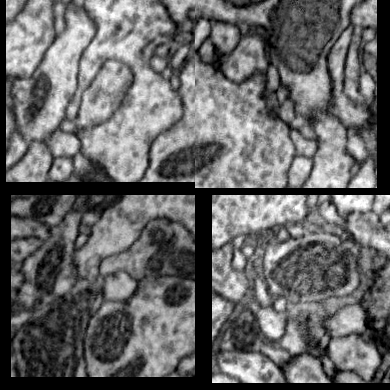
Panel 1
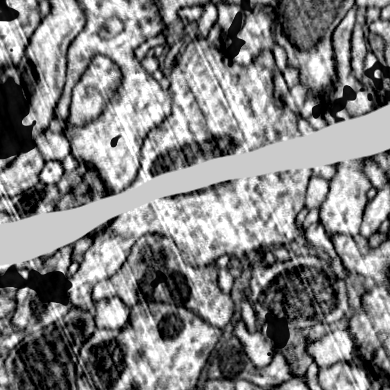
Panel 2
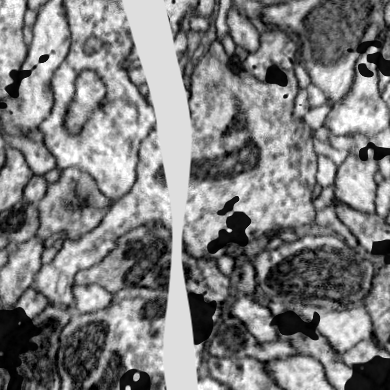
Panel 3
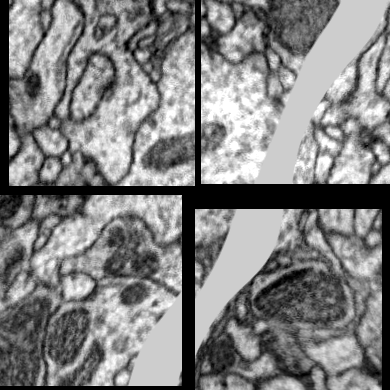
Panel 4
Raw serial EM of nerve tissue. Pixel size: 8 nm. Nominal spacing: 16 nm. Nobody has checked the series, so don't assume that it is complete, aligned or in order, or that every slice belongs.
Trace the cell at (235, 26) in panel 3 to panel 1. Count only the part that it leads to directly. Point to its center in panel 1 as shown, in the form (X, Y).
(226, 36)

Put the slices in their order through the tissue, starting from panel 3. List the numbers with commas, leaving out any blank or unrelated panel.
3, 4, 2, 1

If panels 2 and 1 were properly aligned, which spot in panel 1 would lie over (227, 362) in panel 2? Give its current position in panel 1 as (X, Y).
(238, 334)

